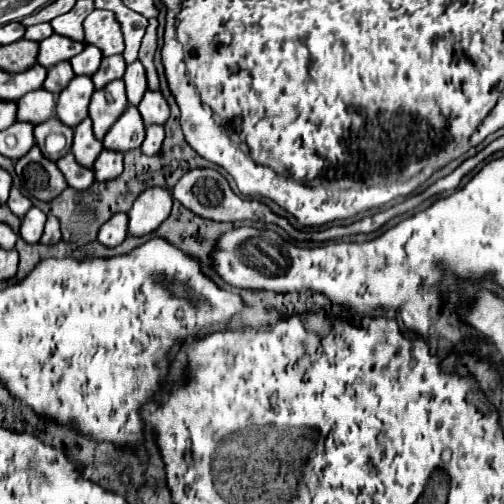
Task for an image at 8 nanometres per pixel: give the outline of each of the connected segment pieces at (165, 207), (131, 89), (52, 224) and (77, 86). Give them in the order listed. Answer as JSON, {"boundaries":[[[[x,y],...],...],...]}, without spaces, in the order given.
{"boundaries":[[[[150,187],[148,191],[142,191],[128,213],[128,231],[138,237],[156,231],[160,223],[168,219],[172,203],[174,197],[168,187]]],[[[134,61],[132,65],[126,67],[124,73],[124,83],[126,83],[126,95],[130,105],[138,105],[144,93],[148,91],[148,81],[146,81],[146,69],[140,61]]],[[[48,215],[46,229],[44,229],[44,235],[42,235],[40,243],[58,243],[60,239],[62,239],[62,233],[60,233],[60,221],[58,221],[54,215]]],[[[88,75],[74,77],[56,101],[58,119],[68,127],[76,127],[80,121],[84,121],[88,117],[88,105],[92,93],[94,93],[94,83]]]]}

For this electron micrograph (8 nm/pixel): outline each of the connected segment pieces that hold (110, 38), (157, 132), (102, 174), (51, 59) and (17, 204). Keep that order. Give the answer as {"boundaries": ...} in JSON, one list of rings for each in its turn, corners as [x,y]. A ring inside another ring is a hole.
{"boundaries":[[[[96,9],[84,21],[86,43],[100,47],[100,51],[108,55],[116,55],[124,51],[124,35],[120,23],[112,11]]],[[[148,125],[146,127],[146,139],[144,139],[140,149],[146,155],[156,155],[162,147],[162,141],[164,141],[164,127],[162,125]]],[[[104,149],[100,153],[100,157],[94,163],[94,173],[96,173],[96,181],[110,181],[116,179],[122,171],[124,171],[124,155],[120,151],[110,151]]],[[[54,33],[54,35],[50,35],[48,39],[40,41],[38,63],[48,69],[48,67],[52,67],[52,65],[56,65],[56,63],[60,63],[60,61],[72,59],[72,57],[78,55],[82,49],[84,49],[84,43]]],[[[12,187],[10,197],[8,197],[8,207],[10,207],[10,211],[12,211],[14,215],[24,217],[24,215],[26,215],[26,211],[32,207],[32,201],[30,201],[28,197],[24,197],[24,195],[20,193],[20,189]]]]}

